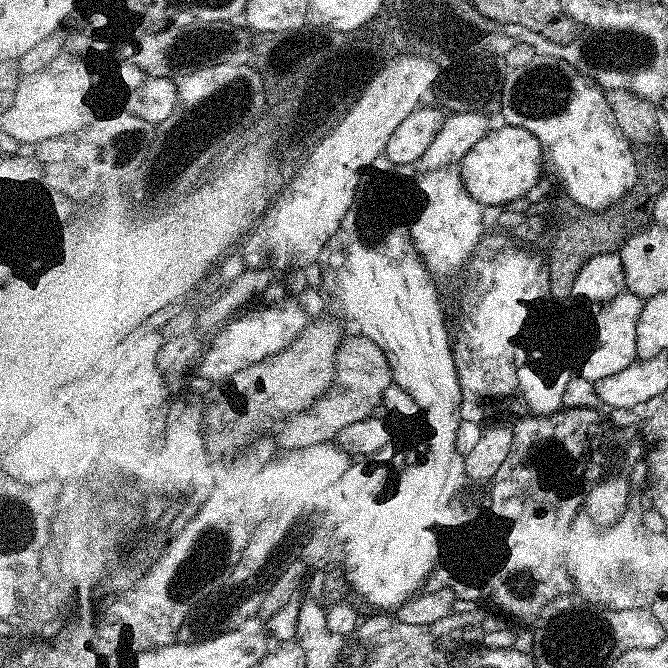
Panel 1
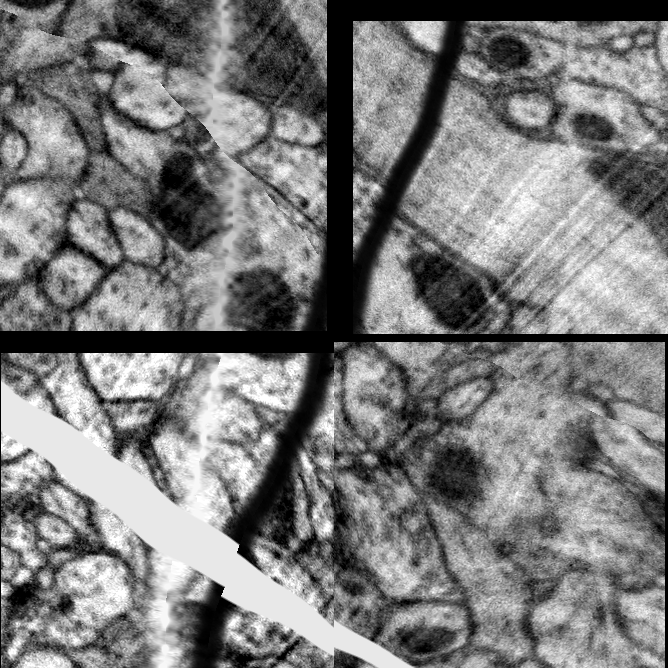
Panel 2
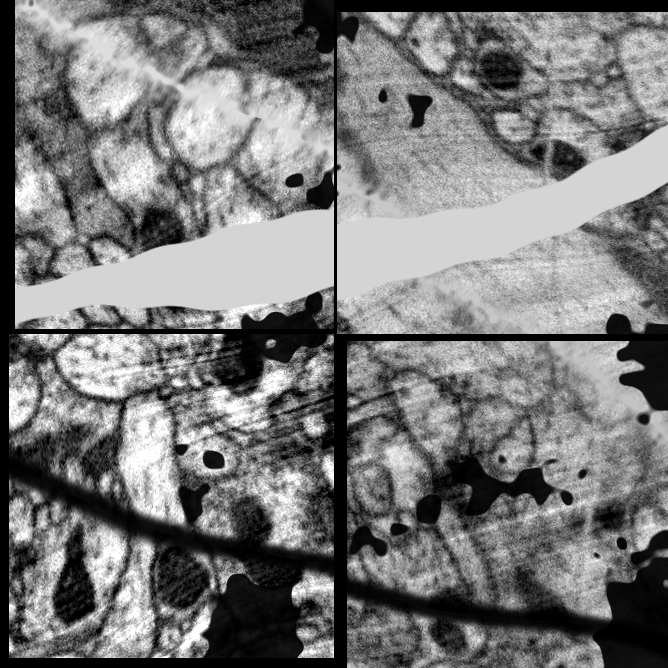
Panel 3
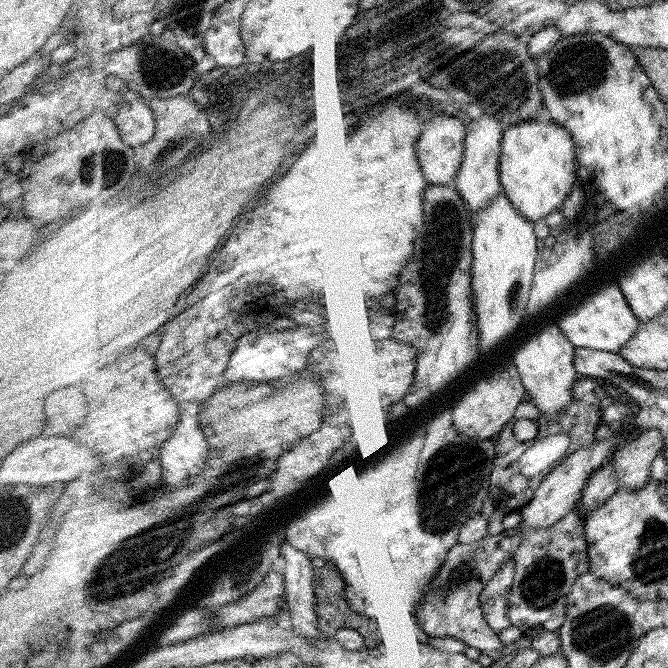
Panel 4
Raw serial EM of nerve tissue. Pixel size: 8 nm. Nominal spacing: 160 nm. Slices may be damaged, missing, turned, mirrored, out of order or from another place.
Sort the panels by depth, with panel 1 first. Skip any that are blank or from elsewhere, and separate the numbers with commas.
1, 4, 3, 2

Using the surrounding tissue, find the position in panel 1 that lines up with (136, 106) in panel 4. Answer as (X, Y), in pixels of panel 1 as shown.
(150, 91)

